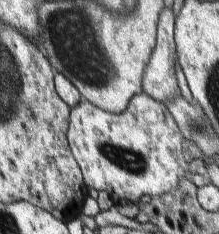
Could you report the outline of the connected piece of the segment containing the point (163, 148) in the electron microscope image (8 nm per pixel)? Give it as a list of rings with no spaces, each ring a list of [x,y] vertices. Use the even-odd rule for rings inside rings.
[[[148,93],[137,94],[132,97],[131,104],[123,113],[111,113],[94,103],[83,99],[78,106],[71,109],[71,126],[68,131],[69,143],[76,160],[83,170],[87,188],[104,190],[110,194],[114,204],[120,200],[129,200],[136,206],[142,196],[155,199],[172,193],[190,175],[190,160],[184,152],[184,133],[176,122],[172,111],[166,103],[157,101]]]

